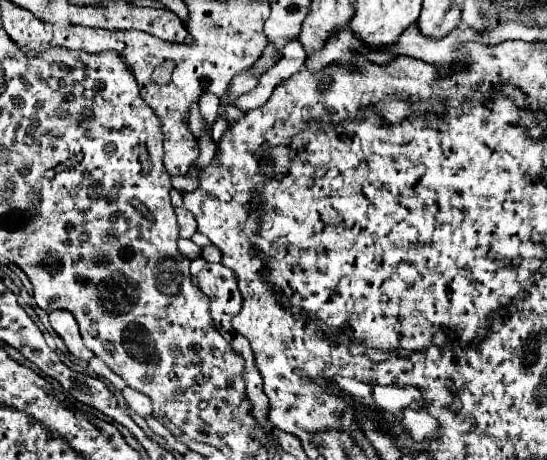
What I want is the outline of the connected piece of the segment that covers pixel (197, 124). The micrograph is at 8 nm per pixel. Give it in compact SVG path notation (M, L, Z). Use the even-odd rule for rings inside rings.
M195 103L195 107L191 107L191 115L189 115L189 127L191 127L191 133L195 135L195 137L199 137L201 133L203 133L203 127L205 127L205 123L203 123L203 119L201 119L201 115L199 115L199 109L197 109L197 103Z

